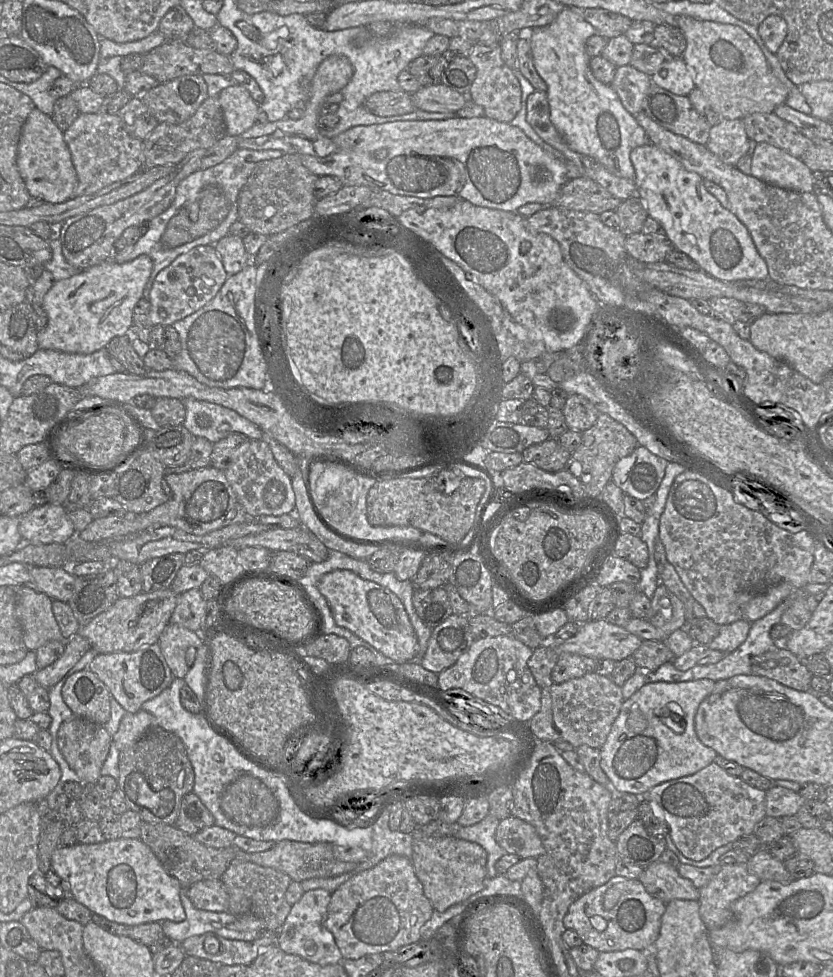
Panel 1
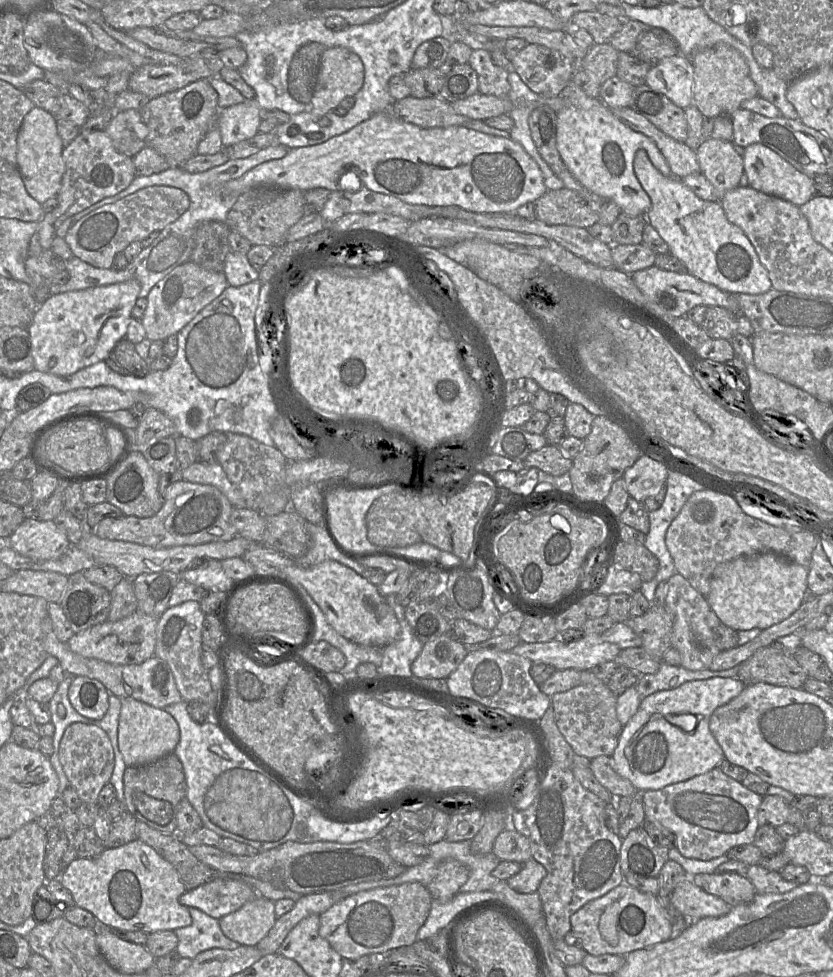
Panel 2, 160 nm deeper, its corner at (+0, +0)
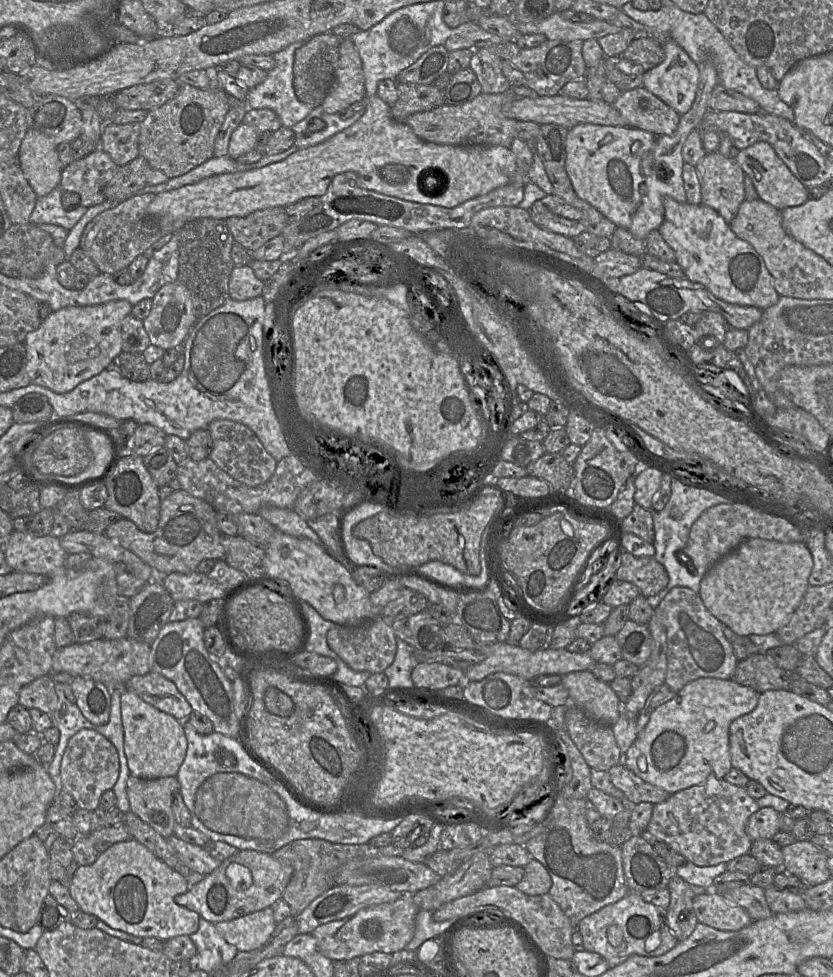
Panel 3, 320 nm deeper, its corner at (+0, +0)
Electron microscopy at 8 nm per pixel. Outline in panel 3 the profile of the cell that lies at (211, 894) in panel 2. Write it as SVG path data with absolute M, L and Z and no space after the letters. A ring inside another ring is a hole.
M239 850L223 860L215 870L205 875L198 883L191 885L187 892L176 895L175 902L197 912L202 918L212 923L232 920L275 904L282 898L282 893L292 874L292 866L282 864L271 854L254 850Z

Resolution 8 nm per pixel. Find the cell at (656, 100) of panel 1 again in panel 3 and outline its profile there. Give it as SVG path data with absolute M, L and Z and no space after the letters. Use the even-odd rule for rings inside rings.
M643 86L622 92L612 105L625 119L627 126L656 134L674 135L681 118L680 114Z

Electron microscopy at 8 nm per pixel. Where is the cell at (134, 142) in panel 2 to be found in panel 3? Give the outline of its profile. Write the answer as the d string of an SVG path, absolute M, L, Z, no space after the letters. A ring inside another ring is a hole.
M106 123L102 129L100 148L117 166L124 166L139 156L139 132L139 123Z

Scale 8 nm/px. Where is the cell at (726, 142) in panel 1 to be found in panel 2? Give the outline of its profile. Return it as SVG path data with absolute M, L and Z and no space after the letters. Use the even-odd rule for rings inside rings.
M712 137L705 139L696 153L701 173L714 187L720 202L726 192L740 185L743 157L735 151L733 142Z

